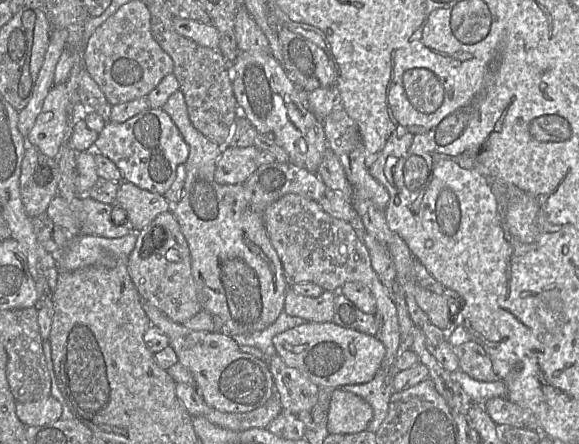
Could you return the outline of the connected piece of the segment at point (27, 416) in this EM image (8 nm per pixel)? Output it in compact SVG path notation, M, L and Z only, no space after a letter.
M53 396L32 402L16 402L16 414L26 426L42 426L57 421L62 415L62 405Z

